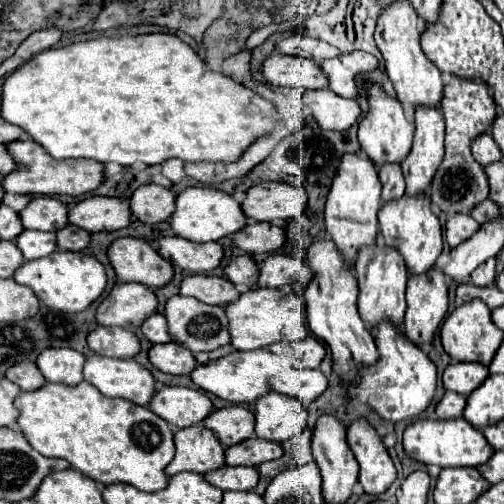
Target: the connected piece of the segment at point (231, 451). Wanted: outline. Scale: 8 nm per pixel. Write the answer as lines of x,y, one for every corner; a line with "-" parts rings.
248,438
226,450
228,466
260,466
262,462
270,462
282,456
282,446
272,440

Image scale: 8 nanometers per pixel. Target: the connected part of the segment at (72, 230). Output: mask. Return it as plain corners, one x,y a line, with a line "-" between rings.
68,224
56,232
56,244
60,250
72,250
72,252
82,250
88,244
88,240
90,240
90,234
74,224

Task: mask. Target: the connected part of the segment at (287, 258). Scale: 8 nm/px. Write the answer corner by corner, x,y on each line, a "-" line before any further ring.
272,254
260,264
258,286
280,288
284,284
300,282
306,284
312,278
308,264
290,254

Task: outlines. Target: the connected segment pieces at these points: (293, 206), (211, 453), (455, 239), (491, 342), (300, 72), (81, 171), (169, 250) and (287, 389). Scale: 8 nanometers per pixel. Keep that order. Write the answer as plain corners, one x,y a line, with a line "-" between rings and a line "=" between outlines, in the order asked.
262,182
246,190
242,212
248,220
288,220
306,210
304,190
286,182
=
194,424
178,430
174,434
174,444
176,456
164,470
168,478
184,470
206,474
224,466
224,448
216,436
204,428
204,424
=
462,212
452,214
446,222
446,240
450,248
456,248
462,240
468,240
468,236
472,236
478,226
480,224
468,214
462,214
=
474,298
462,306
458,306
442,324
440,328
440,342
442,348
448,352
450,358
456,362
480,362
488,366
492,362
492,356
500,348
502,332
496,328
496,324
490,320
490,308
480,300
=
274,52
262,62
260,72
270,86
292,86
302,90
328,86
324,72
320,72
320,66
300,56
284,56
=
14,140
6,144
8,154
16,162
16,170
4,176
2,188
4,192
18,192
18,194
68,194
80,196
92,192
102,182
104,164
96,160
56,160
44,152
34,140
=
164,236
158,238
154,244
164,260
192,274
214,270
222,260
222,246
218,242
198,244
178,236
=
288,368
270,378
270,388
280,394
290,394
308,406
328,386
326,376
320,370
296,370

